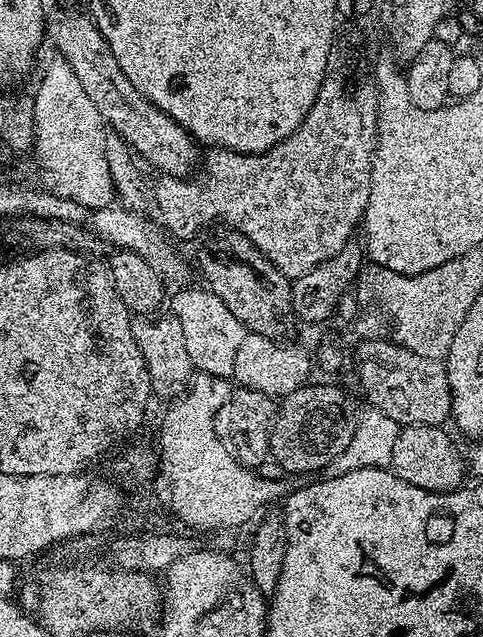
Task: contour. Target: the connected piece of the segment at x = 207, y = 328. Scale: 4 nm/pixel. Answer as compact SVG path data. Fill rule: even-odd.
M205 288L181 290L174 294L172 300L170 297L169 310L184 331L185 348L192 367L196 371L213 374L215 377L230 377L237 349L244 341L247 331L225 304Z

